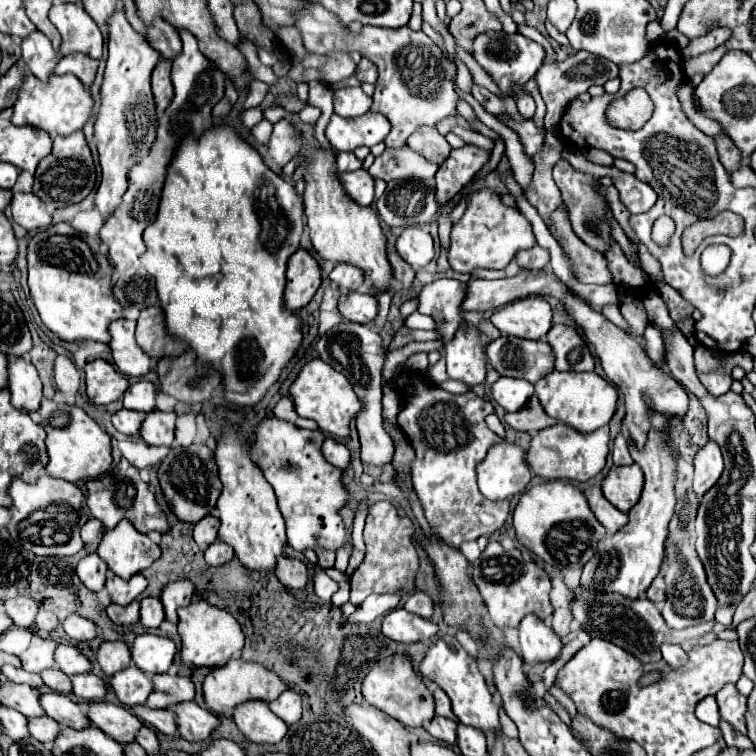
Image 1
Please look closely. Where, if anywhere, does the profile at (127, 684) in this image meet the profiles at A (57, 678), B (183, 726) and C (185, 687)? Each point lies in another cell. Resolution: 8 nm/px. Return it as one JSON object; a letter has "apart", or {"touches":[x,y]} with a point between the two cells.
{"A":"apart","B":"apart","C":{"touches":[151,689]}}

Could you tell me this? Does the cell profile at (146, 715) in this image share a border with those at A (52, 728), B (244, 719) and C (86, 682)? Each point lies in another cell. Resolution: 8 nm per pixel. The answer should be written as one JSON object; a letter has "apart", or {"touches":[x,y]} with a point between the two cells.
{"A":"apart","B":"apart","C":"apart"}

